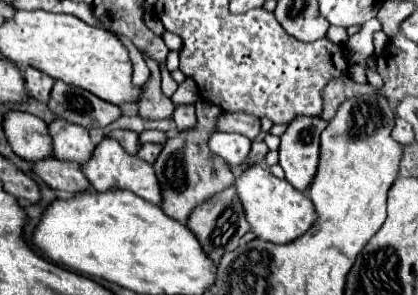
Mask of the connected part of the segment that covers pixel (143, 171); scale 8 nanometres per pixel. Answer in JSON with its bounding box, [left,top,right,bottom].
[80,136,160,204]

